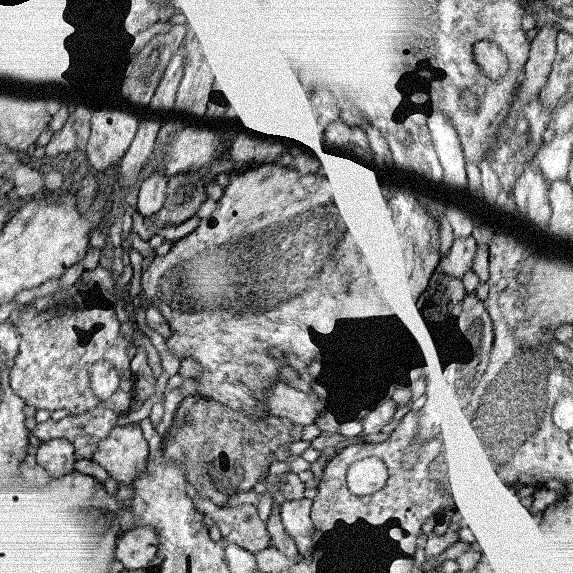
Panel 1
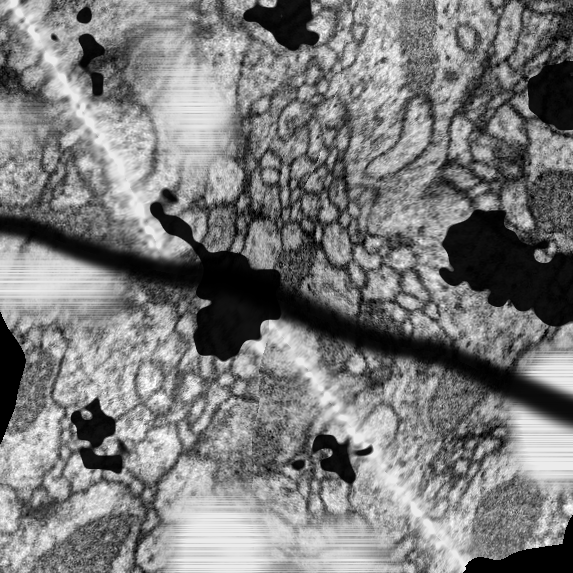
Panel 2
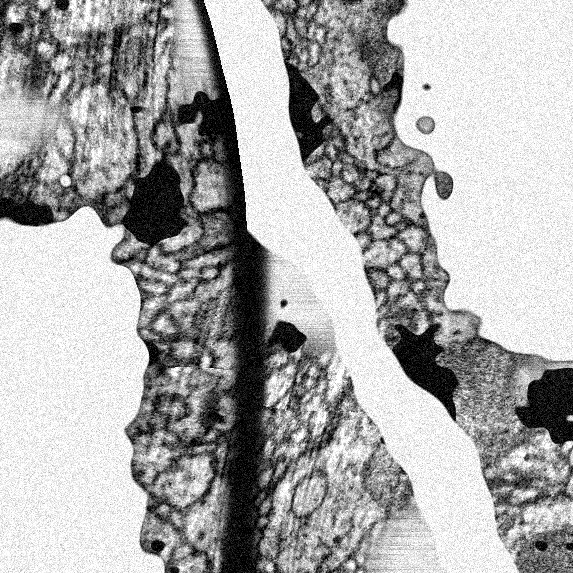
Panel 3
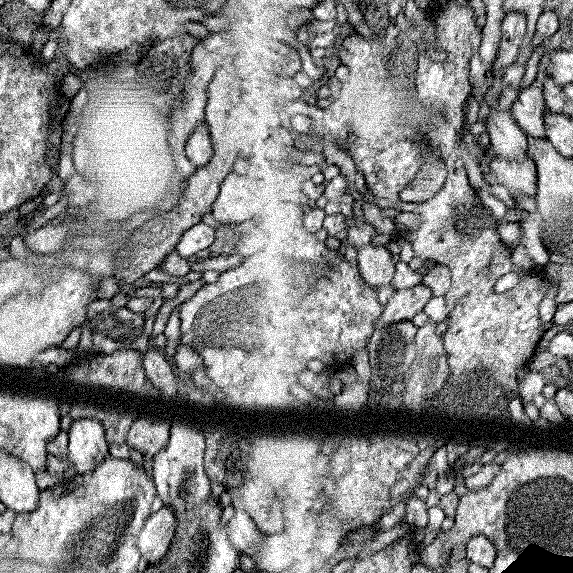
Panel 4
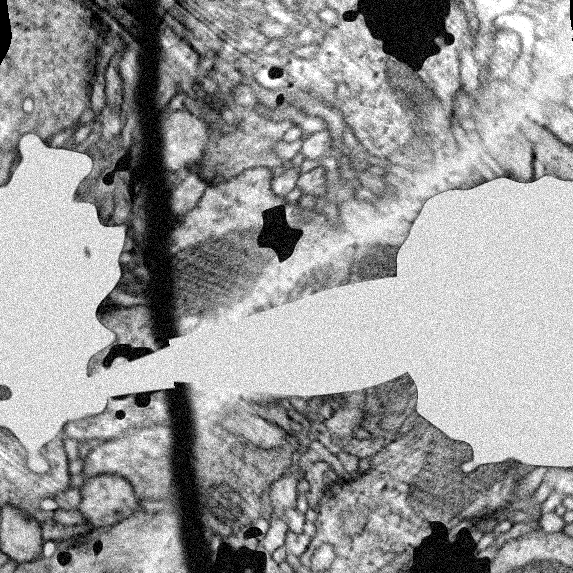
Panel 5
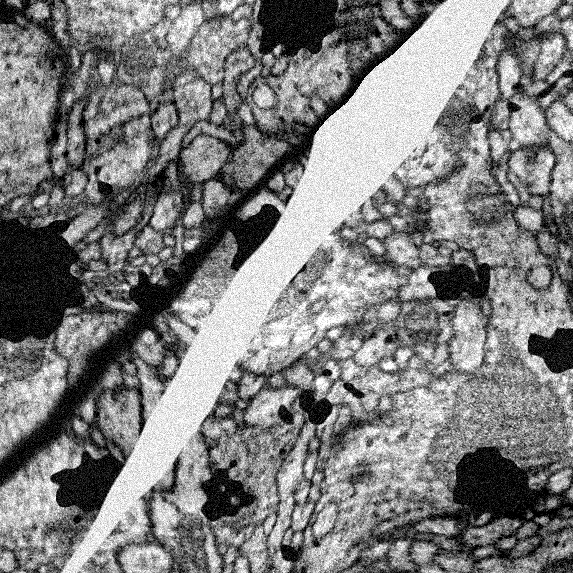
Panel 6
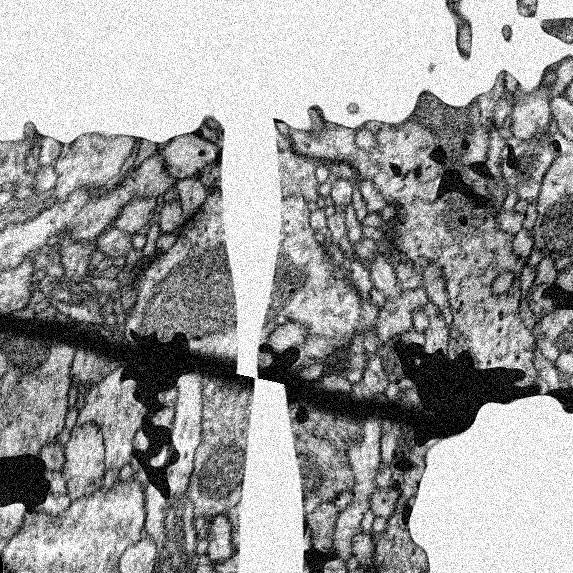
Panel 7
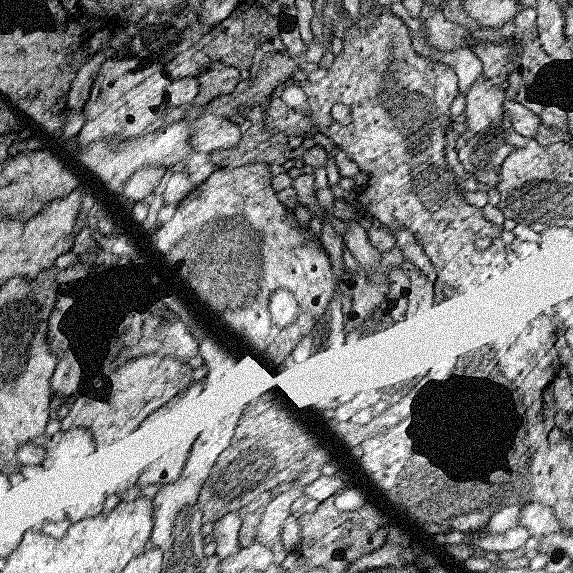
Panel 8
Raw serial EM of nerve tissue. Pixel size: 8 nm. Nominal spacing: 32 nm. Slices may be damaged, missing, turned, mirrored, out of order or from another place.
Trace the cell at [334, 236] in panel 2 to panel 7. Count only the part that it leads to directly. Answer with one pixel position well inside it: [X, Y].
[383, 275]

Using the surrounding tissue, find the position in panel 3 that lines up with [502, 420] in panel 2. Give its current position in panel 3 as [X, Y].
[537, 472]

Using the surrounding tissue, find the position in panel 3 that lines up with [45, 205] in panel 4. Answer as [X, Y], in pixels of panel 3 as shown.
[23, 178]

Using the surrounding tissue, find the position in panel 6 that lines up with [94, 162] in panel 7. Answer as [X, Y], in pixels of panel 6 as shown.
[120, 158]

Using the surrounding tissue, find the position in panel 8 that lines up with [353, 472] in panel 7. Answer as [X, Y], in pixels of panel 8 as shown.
[302, 466]

